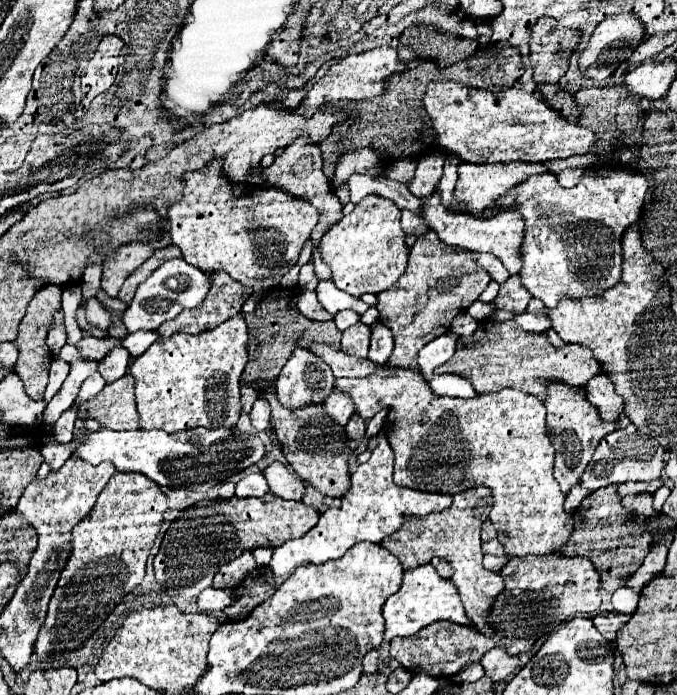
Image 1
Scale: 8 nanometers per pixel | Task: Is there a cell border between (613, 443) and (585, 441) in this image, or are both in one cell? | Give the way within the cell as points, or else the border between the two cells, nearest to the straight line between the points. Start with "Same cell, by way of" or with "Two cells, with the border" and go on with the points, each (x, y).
Two cells, with the border (566, 496), (581, 482), (583, 473), (591, 462), (599, 443), (609, 433), (619, 428)

